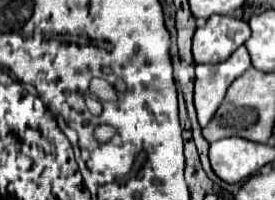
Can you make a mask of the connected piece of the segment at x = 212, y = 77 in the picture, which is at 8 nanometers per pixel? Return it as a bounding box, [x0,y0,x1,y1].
[195,46,251,128]

